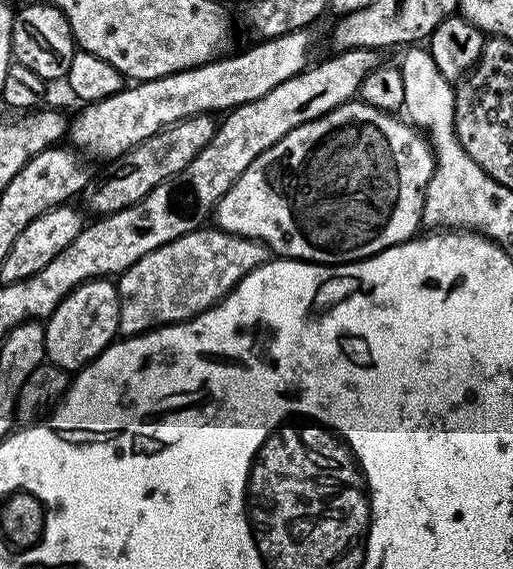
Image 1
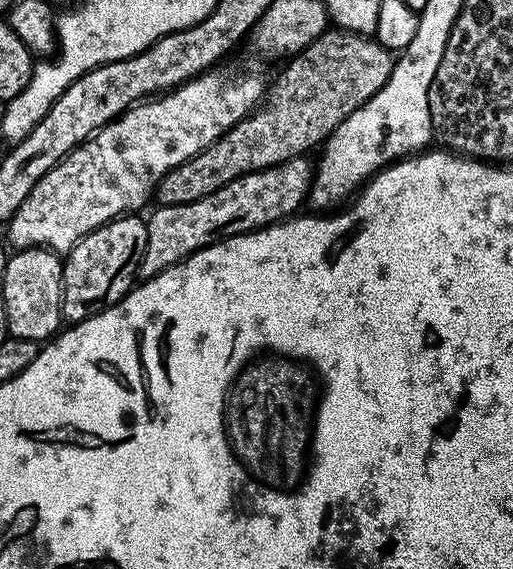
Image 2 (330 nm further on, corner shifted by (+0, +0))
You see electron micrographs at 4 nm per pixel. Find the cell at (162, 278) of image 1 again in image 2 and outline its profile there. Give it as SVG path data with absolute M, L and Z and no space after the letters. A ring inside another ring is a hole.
M295 156L284 164L275 164L273 168L264 168L261 172L251 172L245 176L234 178L234 182L226 182L214 194L206 194L206 198L198 198L198 202L186 202L182 206L160 206L152 217L147 217L148 241L146 250L140 259L138 276L141 281L149 280L162 270L174 266L179 260L185 260L190 254L202 250L206 246L216 244L227 236L240 236L244 232L254 232L257 228L266 228L269 224L278 224L301 211L300 203L308 200L308 189L312 186L314 168L307 164L304 156Z

